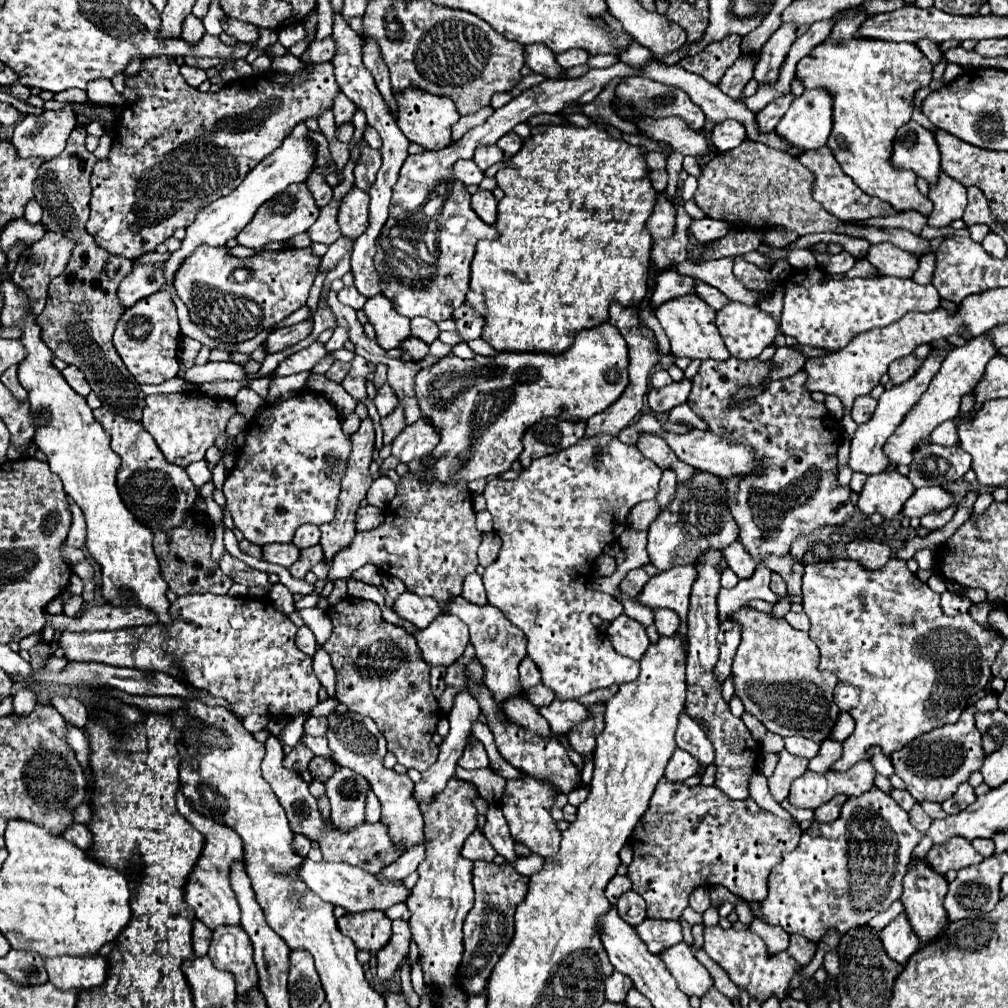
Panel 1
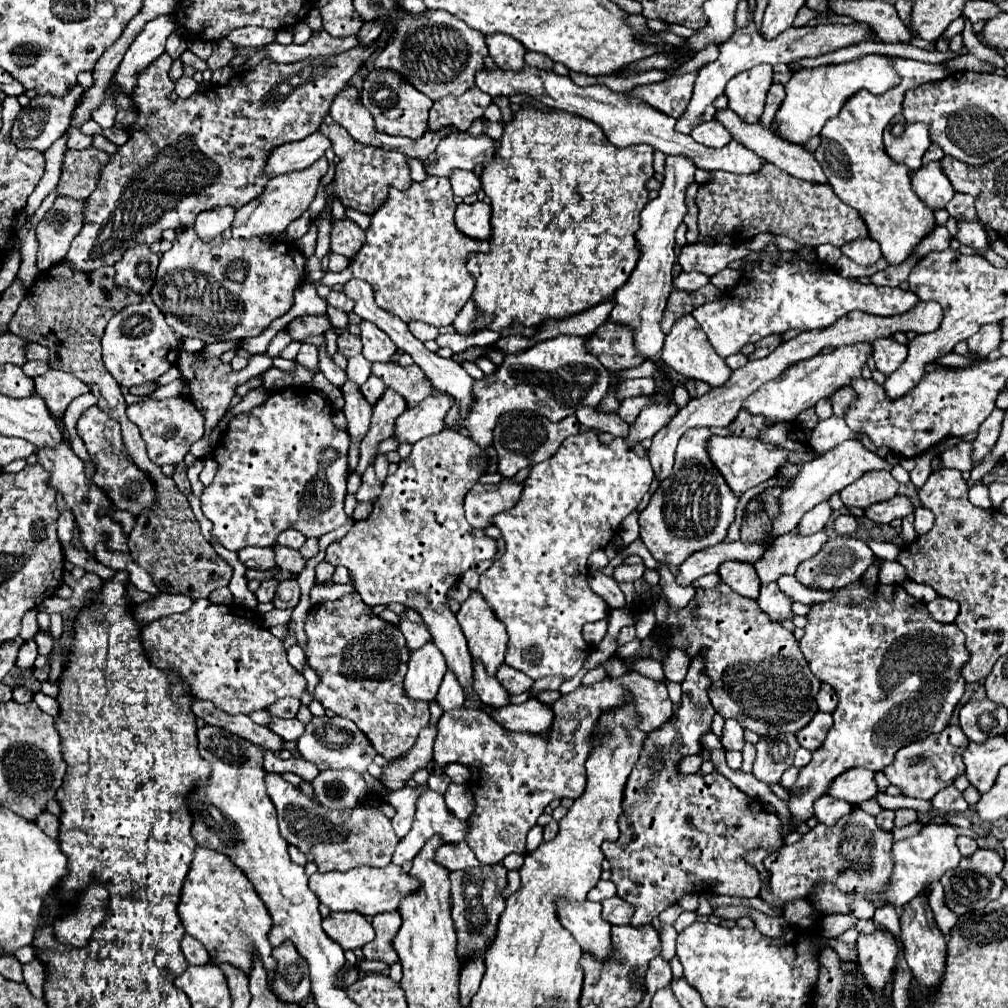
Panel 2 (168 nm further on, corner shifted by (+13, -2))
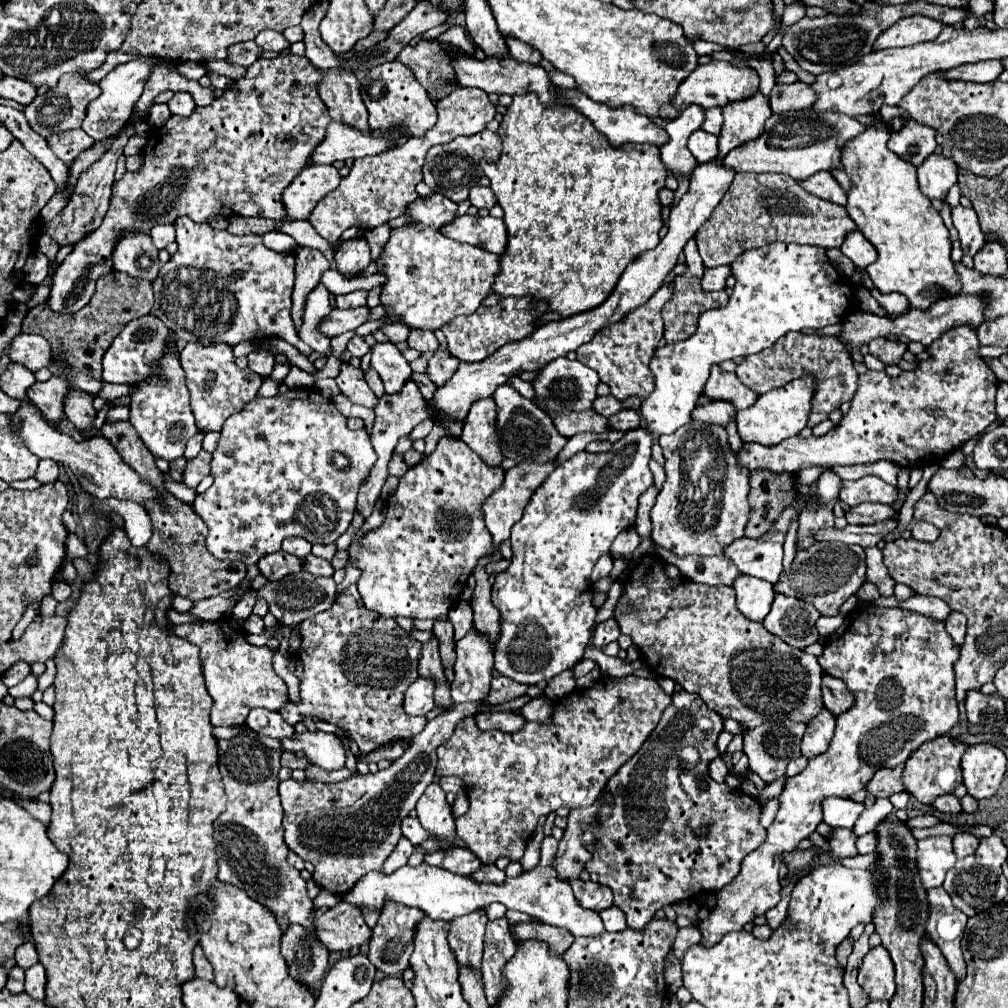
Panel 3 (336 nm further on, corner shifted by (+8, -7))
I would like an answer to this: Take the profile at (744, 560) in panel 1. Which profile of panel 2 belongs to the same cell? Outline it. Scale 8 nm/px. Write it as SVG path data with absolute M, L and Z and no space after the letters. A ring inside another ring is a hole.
M723 562L719 568L719 576L737 594L757 600L761 582L759 582L759 576L753 566L745 564L745 562Z

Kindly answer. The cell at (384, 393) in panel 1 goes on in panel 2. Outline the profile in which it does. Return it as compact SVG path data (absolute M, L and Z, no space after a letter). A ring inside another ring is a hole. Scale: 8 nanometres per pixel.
M371 374L371 376L367 378L367 382L361 386L361 392L363 392L363 396L367 398L367 402L369 402L369 404L375 404L375 402L381 398L381 394L385 392L383 380L381 380L381 378L377 378L375 374Z

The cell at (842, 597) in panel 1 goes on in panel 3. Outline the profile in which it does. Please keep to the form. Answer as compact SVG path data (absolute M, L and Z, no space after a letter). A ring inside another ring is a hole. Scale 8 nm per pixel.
M858 605L850 615L846 615L842 627L838 627L838 629L826 639L824 651L822 651L822 655L818 657L818 661L820 661L820 665L822 665L822 669L824 669L826 675L832 675L832 677L842 679L842 681L846 683L848 691L854 695L854 705L852 705L846 713L842 713L840 717L836 717L836 733L834 733L834 737L832 737L832 741L830 741L828 751L824 751L824 753L818 755L818 757L812 757L810 763L808 763L808 767L806 767L800 775L788 777L788 779L786 779L786 787L784 787L784 791L780 793L780 811L778 811L774 823L768 827L768 839L766 839L754 853L750 853L750 855L744 859L744 867L742 867L742 871L738 873L738 877L736 877L728 887L724 887L724 891L716 893L716 895L718 895L718 903L716 903L714 909L710 911L710 917L698 925L700 931L702 931L702 943L704 943L704 945L714 945L714 943L718 943L726 933L730 933L730 931L740 931L740 929L742 929L746 923L750 923L754 917L764 915L768 909L772 909L774 905L780 903L780 899L782 899L782 897L780 897L782 885L780 885L780 877L778 877L780 861L774 861L774 859L778 859L782 853L794 851L802 839L810 837L810 833L812 833L812 831L816 829L816 825L822 821L822 819L820 819L820 817L822 817L820 801L822 801L824 797L830 797L830 795L832 795L832 797L850 797L852 793L860 791L860 789L866 785L866 781L876 773L876 769L880 769L880 767L896 767L896 765L904 763L904 761L910 757L910 753L912 753L914 749L918 749L922 743L926 743L926 741L930 741L930 739L934 739L934 737L946 735L946 733L958 723L960 711L958 711L958 701L956 701L956 691L954 691L954 671L952 671L952 667L954 667L954 663L956 663L958 657L960 657L960 645L956 645L956 643L952 641L952 637L946 633L944 623L942 623L942 621L936 621L936 619L932 619L932 617L920 615L920 613L916 613L916 611L900 609L900 607L876 607L876 605L866 605L866 607L864 607L864 605Z

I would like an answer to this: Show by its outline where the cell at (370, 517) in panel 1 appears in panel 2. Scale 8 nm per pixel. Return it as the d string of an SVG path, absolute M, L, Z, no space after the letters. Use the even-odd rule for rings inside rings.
M285 388L271 394L261 406L237 414L215 448L217 474L199 496L201 510L211 520L211 540L239 552L247 546L273 546L279 532L295 528L309 536L323 536L347 522L343 502L349 478L347 452L351 438L331 422L331 404L311 388Z

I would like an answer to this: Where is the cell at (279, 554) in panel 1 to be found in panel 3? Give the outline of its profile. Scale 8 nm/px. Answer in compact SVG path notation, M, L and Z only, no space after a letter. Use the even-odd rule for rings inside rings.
M314 555L304 557L302 569L304 569L304 571L308 571L308 573L312 573L312 575L316 575L316 577L318 577L318 575L322 575L322 577L332 577L332 573L334 573L334 569L332 569L330 561L324 561L324 559L314 557Z

